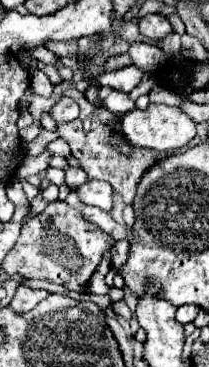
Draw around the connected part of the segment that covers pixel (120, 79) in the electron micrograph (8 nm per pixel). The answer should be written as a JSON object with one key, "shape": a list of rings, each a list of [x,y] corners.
{"shape":[[[126,66],[126,68],[120,68],[120,70],[114,70],[114,72],[106,72],[106,74],[100,74],[96,76],[94,80],[98,82],[100,86],[110,86],[114,90],[120,90],[120,92],[126,92],[130,94],[140,82],[142,82],[142,76],[144,72],[136,66]]]}

